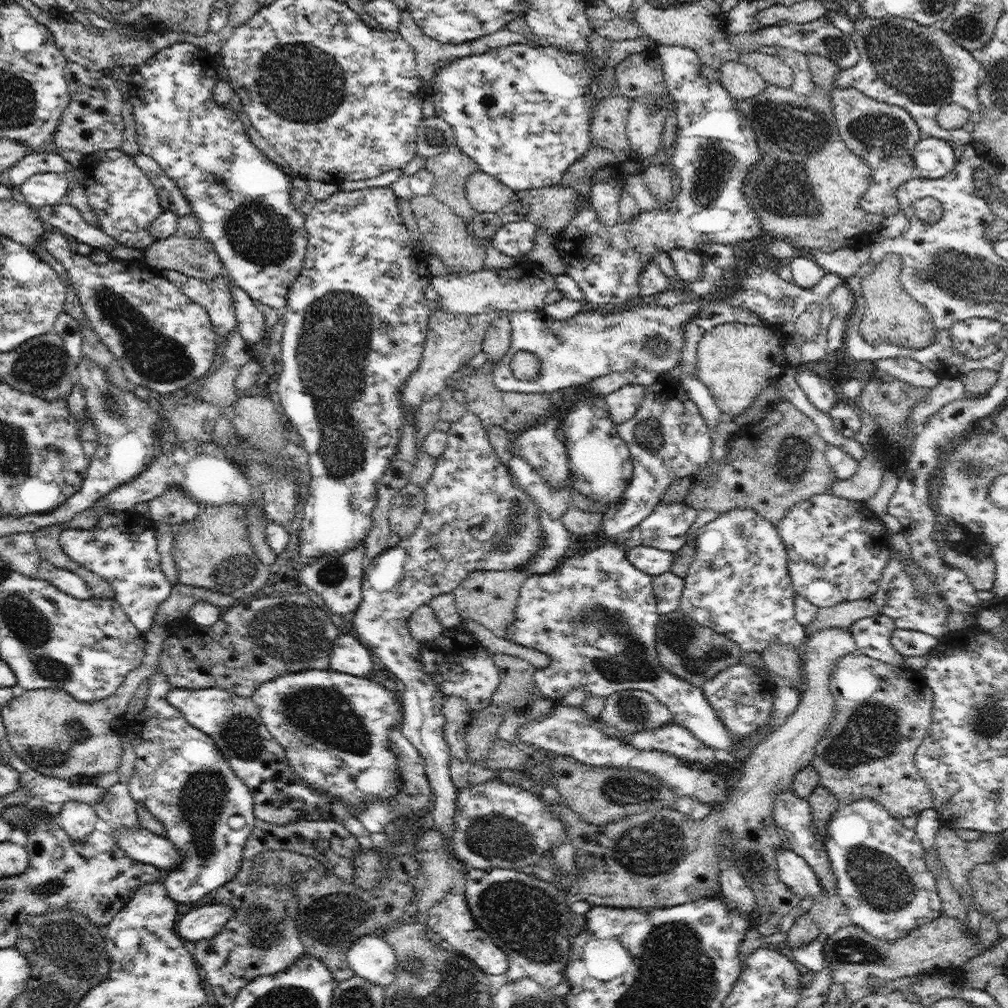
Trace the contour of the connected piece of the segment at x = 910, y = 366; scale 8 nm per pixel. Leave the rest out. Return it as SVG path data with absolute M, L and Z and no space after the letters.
M894 357L874 361L877 372L883 372L923 390L934 389L942 380L935 371L908 357Z

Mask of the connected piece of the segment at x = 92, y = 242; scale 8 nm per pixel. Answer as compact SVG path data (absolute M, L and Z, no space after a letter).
M67 200L55 205L37 207L37 215L62 233L73 236L78 242L89 244L93 248L102 248L114 259L128 261L136 255L134 250L116 242L102 229L88 224L82 218L81 212Z

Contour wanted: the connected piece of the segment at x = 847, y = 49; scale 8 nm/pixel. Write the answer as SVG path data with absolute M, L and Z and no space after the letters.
M821 16L812 22L798 24L790 21L779 21L778 25L762 27L753 33L736 33L735 36L727 36L730 44L738 46L743 50L756 50L760 46L777 45L790 50L797 50L804 54L819 54L833 60L840 68L852 68L859 61L859 52L851 35L840 31L828 19L828 16Z

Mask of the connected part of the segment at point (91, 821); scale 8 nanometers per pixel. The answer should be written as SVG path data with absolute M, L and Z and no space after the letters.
M68 802L57 812L59 826L72 842L82 842L96 829L99 822L94 808L88 803Z

